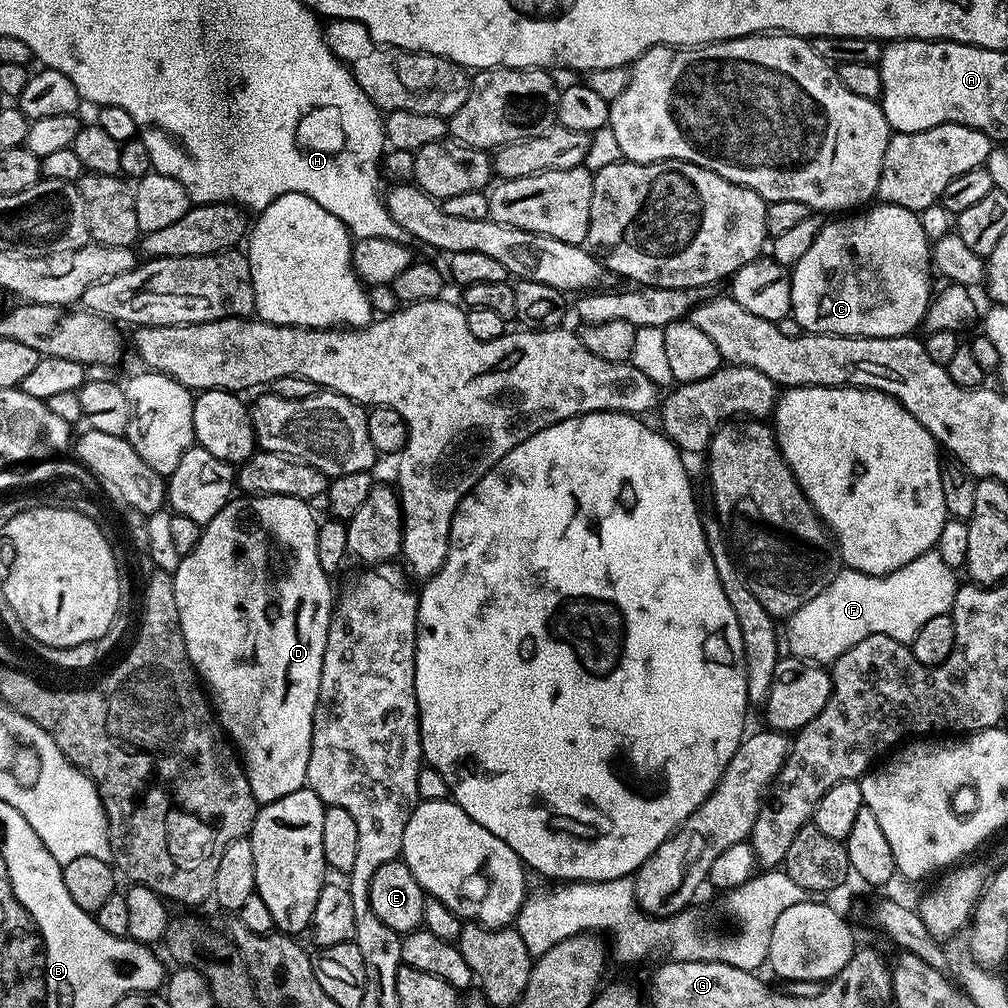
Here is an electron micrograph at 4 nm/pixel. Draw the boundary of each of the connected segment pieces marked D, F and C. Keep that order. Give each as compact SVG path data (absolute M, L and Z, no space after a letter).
M270 494L269 496L237 495L228 501L228 505L209 524L203 525L200 540L192 547L191 552L181 559L180 565L172 573L174 582L174 602L178 606L178 618L182 626L182 638L186 642L186 650L196 675L206 685L211 699L214 701L214 715L220 721L229 741L234 745L250 782L250 790L254 794L257 805L263 806L278 798L286 798L286 794L294 794L294 790L305 787L308 779L308 763L310 762L310 742L312 741L312 719L318 702L318 686L322 678L322 658L326 650L326 634L332 621L334 607L334 588L329 573L322 570L322 562L318 562L318 527L317 513L312 511L309 501L299 500L293 496Z
M936 550L914 558L914 562L906 562L906 566L885 576L837 571L822 595L810 598L806 606L787 617L787 651L799 660L828 666L843 652L850 650L850 646L874 634L889 636L899 644L911 645L914 634L922 630L925 622L951 613L958 587L956 575Z
M880 202L877 205L877 208L864 210L869 212L848 214L833 219L836 220L833 224L825 223L810 250L806 250L806 254L802 254L800 261L791 269L791 316L801 324L805 333L890 339L915 333L915 328L923 325L924 315L934 296L930 239L923 232L917 213L893 204Z

